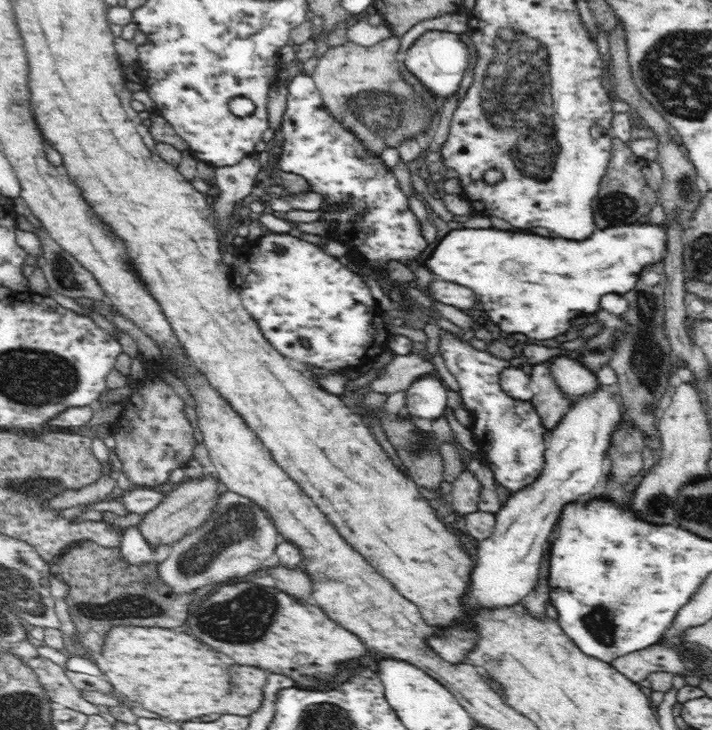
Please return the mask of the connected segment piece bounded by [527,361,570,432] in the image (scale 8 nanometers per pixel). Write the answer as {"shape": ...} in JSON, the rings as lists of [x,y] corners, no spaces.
{"shape":[[[549,361],[527,367],[530,381],[536,388],[530,401],[548,432],[556,428],[570,410],[568,397],[554,383],[549,368]]]}

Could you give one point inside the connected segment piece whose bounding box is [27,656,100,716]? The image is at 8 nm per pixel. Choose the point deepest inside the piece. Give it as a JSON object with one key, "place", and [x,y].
{"place":[52,676]}

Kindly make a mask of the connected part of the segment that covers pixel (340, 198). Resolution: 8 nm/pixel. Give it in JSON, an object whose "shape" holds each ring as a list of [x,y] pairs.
{"shape":[[[300,73],[296,75],[290,82],[288,82],[288,94],[287,94],[287,104],[286,110],[283,114],[283,122],[281,125],[281,130],[284,134],[284,140],[281,145],[281,153],[279,159],[277,160],[277,165],[282,172],[292,172],[292,174],[298,174],[298,176],[302,176],[308,181],[310,184],[310,188],[312,192],[318,192],[318,194],[324,195],[324,202],[322,204],[321,209],[327,210],[327,213],[324,213],[324,216],[320,219],[320,221],[331,222],[333,226],[334,232],[331,233],[332,237],[335,237],[338,242],[342,242],[344,246],[349,248],[349,252],[355,251],[356,254],[361,258],[366,260],[366,270],[370,273],[372,270],[386,270],[388,262],[391,260],[398,260],[398,262],[402,262],[402,264],[406,264],[408,266],[408,262],[418,262],[418,254],[422,254],[426,248],[428,248],[428,242],[424,240],[424,236],[422,236],[422,231],[420,230],[420,221],[418,221],[418,217],[416,214],[410,210],[410,202],[408,202],[408,197],[402,191],[400,184],[398,183],[398,179],[383,161],[382,158],[378,155],[372,155],[366,147],[364,147],[364,143],[352,133],[352,131],[348,131],[340,121],[336,121],[334,116],[328,109],[326,109],[326,104],[322,101],[322,97],[318,87],[315,85],[313,78],[306,73]]]}

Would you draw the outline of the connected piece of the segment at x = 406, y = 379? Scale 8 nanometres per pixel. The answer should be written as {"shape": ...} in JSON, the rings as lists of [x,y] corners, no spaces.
{"shape":[[[420,354],[395,355],[387,364],[385,373],[370,382],[370,391],[390,396],[396,392],[408,392],[410,384],[422,375],[430,375],[436,366]]]}

